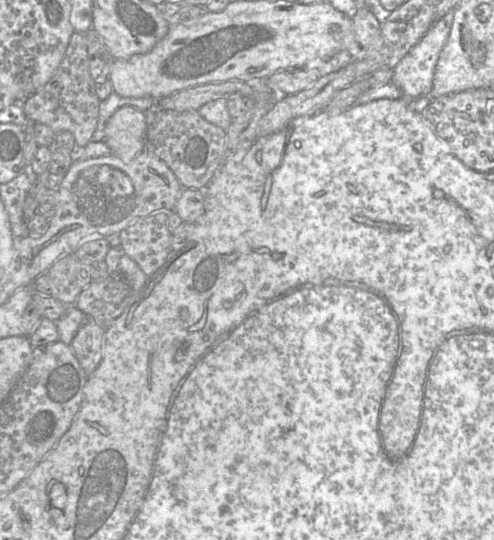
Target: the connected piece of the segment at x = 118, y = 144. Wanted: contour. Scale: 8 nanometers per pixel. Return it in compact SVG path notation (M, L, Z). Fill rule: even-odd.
M123 106L109 118L104 141L113 155L131 161L146 150L146 134L145 113L133 106Z

